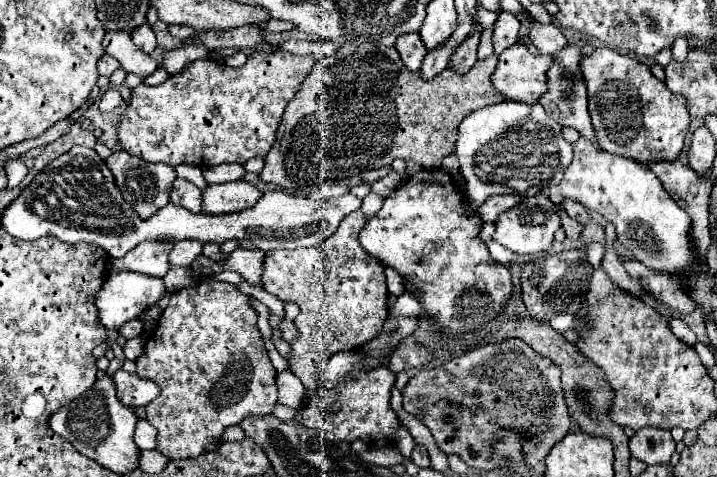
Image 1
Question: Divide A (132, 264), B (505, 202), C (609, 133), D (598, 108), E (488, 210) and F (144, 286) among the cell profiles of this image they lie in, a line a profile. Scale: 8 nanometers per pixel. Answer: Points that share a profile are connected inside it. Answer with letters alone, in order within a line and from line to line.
A
B E
C D
F

